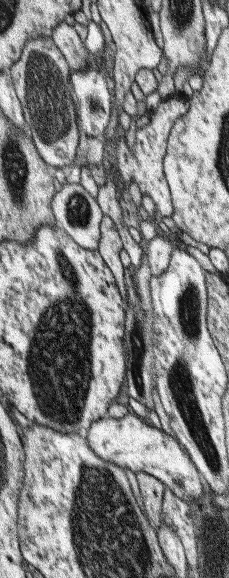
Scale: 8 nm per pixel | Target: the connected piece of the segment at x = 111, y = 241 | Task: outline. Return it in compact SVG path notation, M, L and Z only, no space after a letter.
M105 215L102 216L99 225L99 242L96 251L102 256L106 262L109 270L116 279L115 283L122 283L120 285L120 293L124 291L124 275L126 271L119 258L120 250L122 249L122 242L120 241L118 232L116 231L114 222Z

